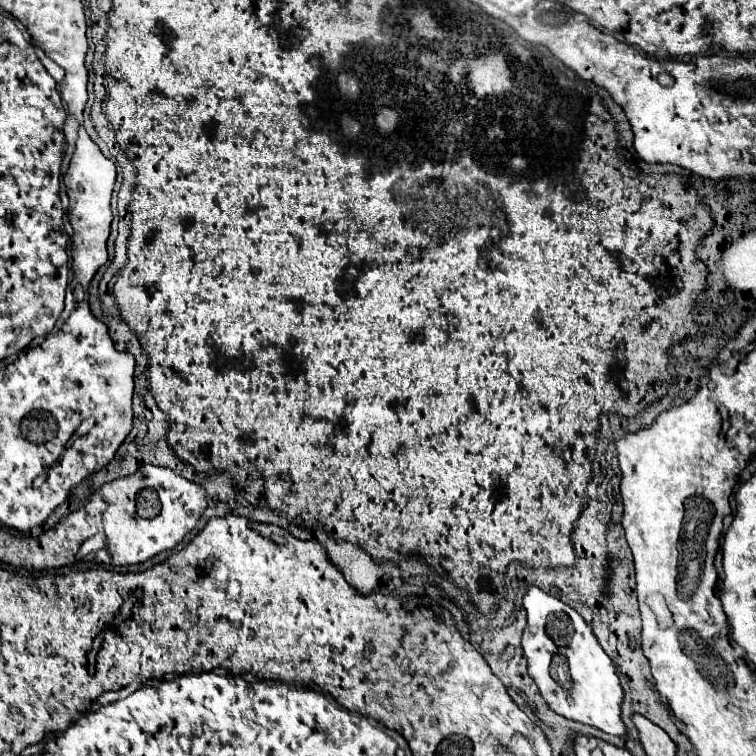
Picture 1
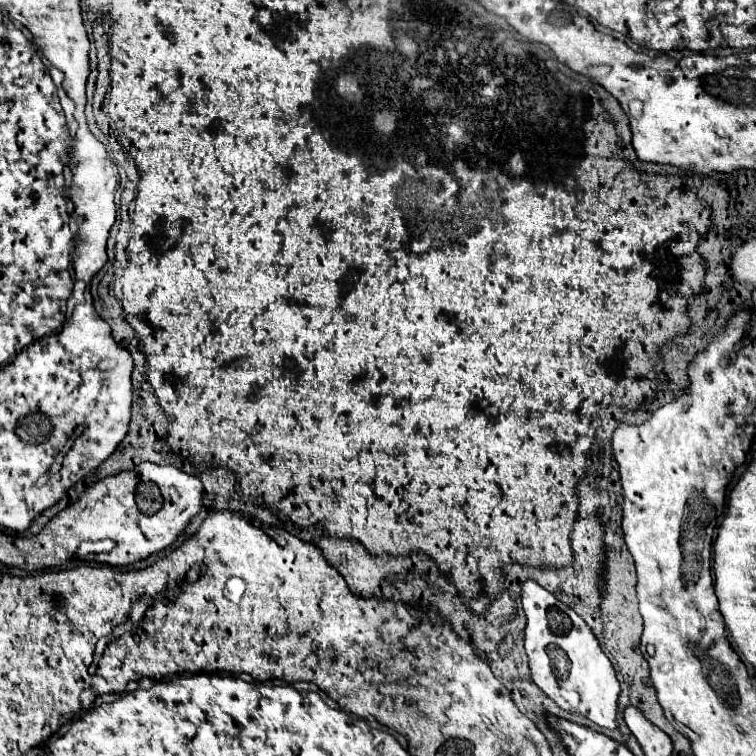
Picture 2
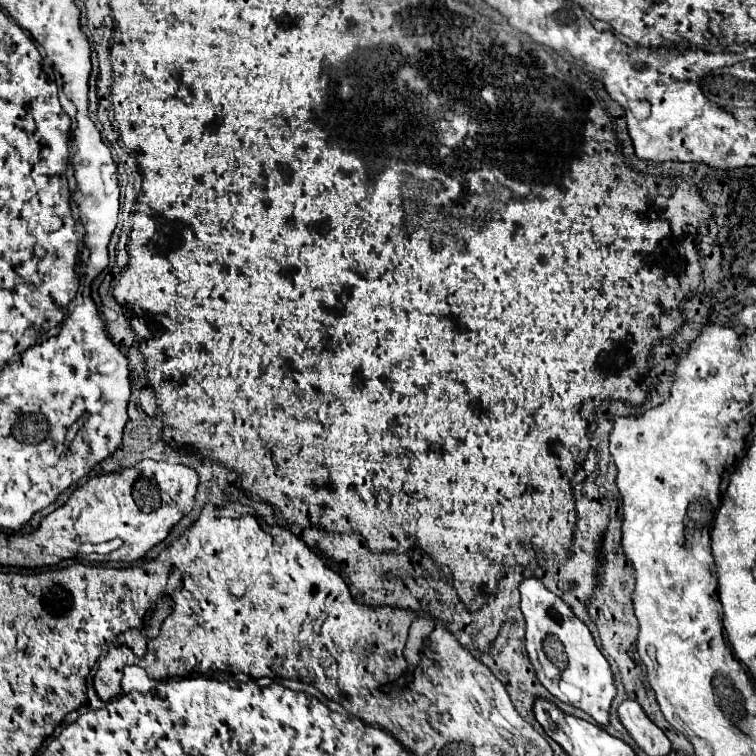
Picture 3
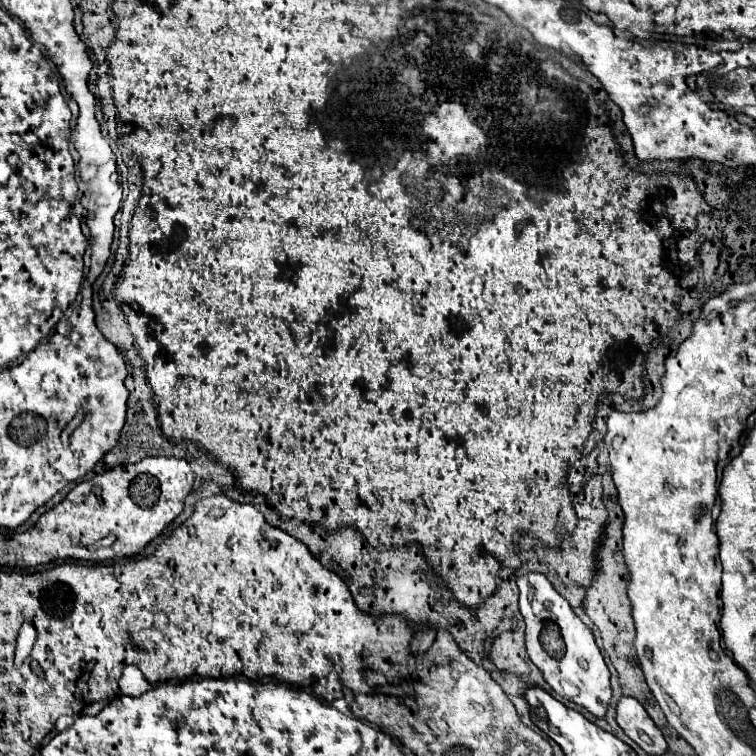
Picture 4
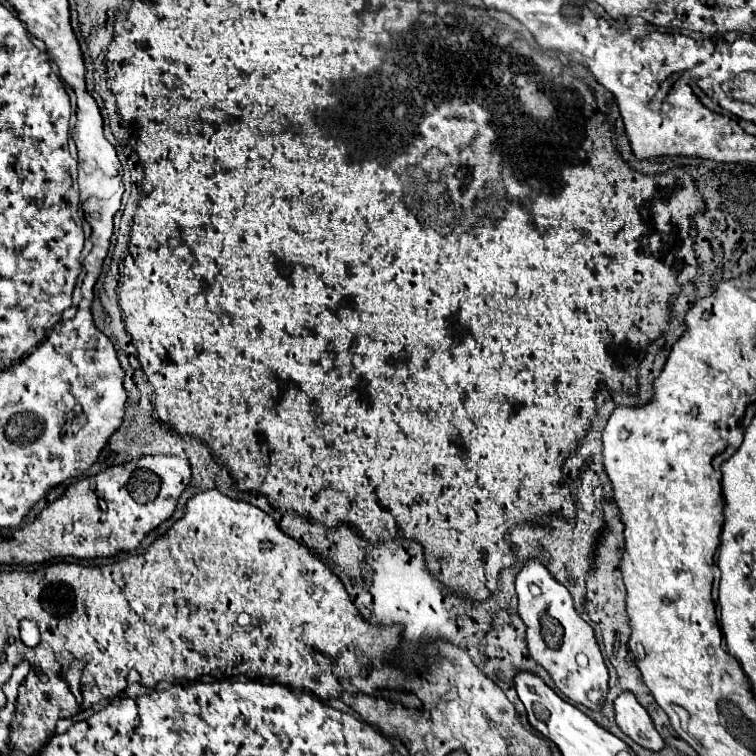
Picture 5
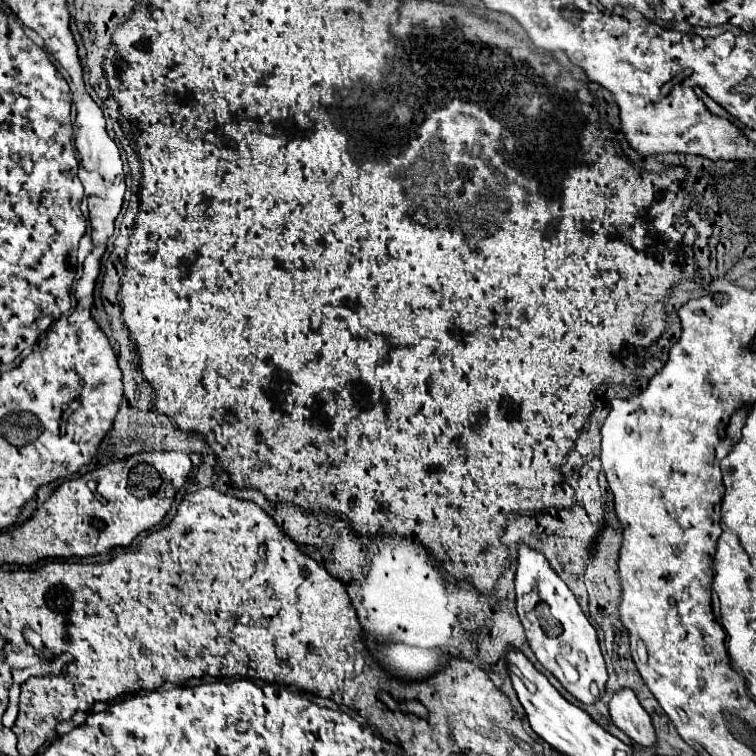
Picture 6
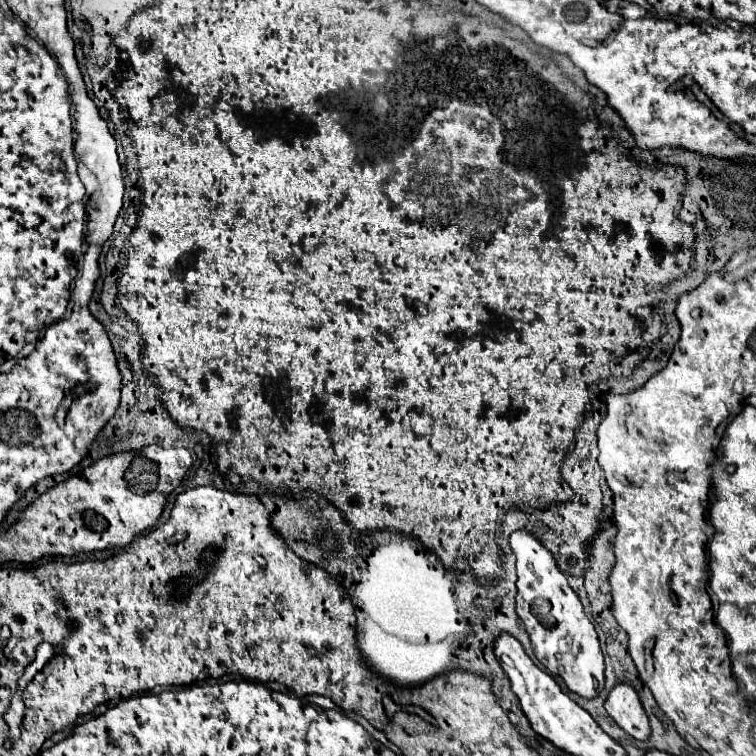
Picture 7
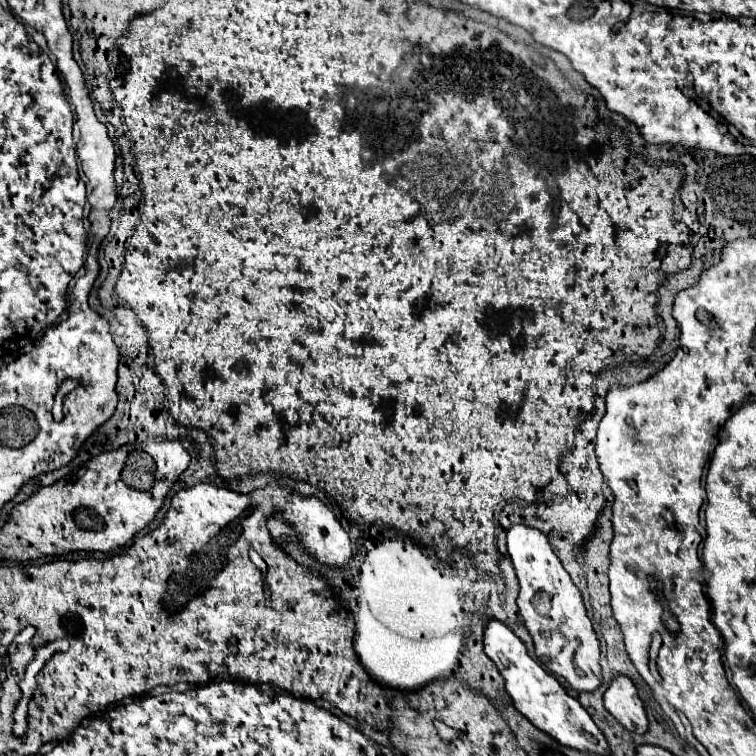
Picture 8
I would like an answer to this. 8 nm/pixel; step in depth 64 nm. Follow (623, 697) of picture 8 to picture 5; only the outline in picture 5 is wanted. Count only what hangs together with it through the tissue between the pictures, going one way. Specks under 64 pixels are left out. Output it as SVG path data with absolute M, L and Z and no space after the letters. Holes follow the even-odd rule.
M622 692L614 700L614 714L618 728L630 736L636 744L648 750L660 750L664 746L664 740L656 732L652 718L648 712L638 704L632 692Z

